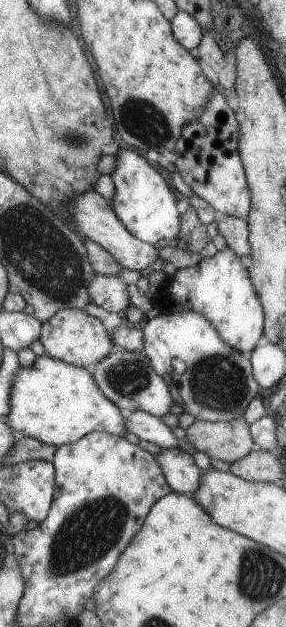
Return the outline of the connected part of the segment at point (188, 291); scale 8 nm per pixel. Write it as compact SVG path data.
M226 247L209 258L201 259L196 265L176 269L153 302L165 313L184 310L199 313L214 325L225 344L240 353L251 352L262 334L264 312L247 269L241 267L234 256L237 255Z

